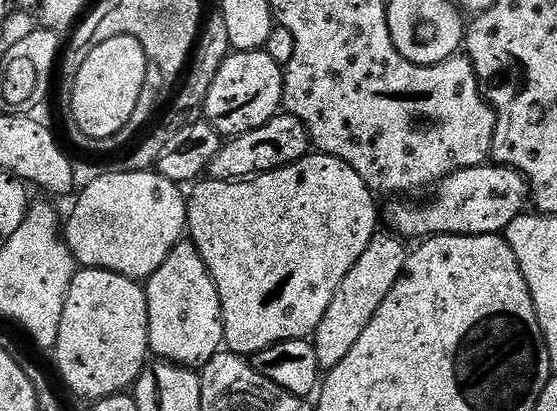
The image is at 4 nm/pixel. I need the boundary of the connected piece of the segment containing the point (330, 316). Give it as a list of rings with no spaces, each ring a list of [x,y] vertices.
[[[376,232],[374,239],[365,247],[365,255],[353,263],[353,271],[341,279],[341,287],[337,287],[337,295],[333,295],[333,303],[325,311],[325,319],[315,328],[313,344],[317,353],[320,370],[330,371],[349,355],[349,350],[361,339],[365,327],[369,327],[369,319],[377,315],[377,307],[385,303],[385,295],[393,291],[393,287],[403,276],[403,268],[407,262],[408,246],[400,238],[388,232]]]

